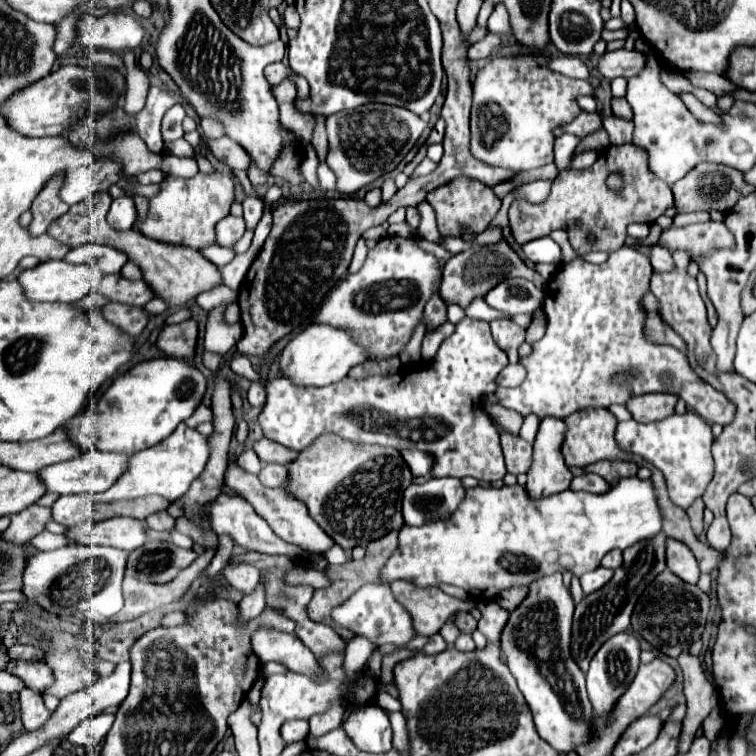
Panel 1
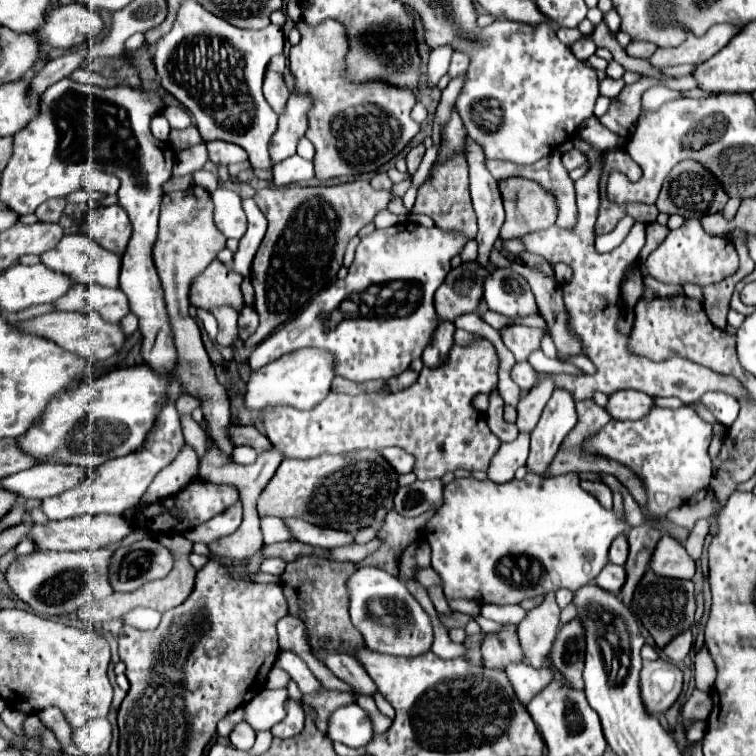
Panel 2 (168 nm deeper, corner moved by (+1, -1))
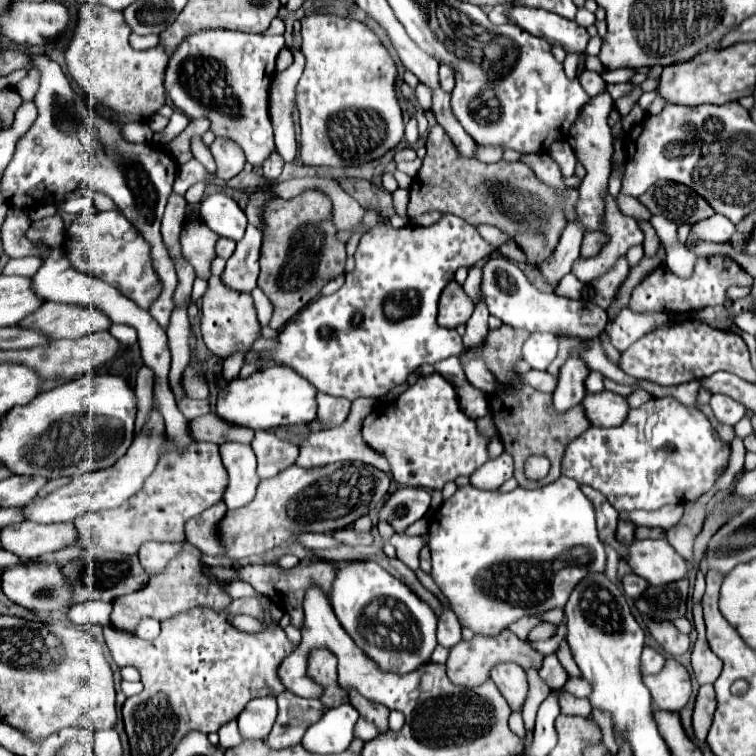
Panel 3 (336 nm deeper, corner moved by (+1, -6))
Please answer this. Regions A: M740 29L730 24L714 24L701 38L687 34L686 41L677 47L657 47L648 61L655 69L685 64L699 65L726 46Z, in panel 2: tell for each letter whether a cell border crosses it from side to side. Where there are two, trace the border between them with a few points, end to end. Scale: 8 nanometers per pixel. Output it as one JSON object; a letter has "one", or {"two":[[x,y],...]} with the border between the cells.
{"A":"one"}

